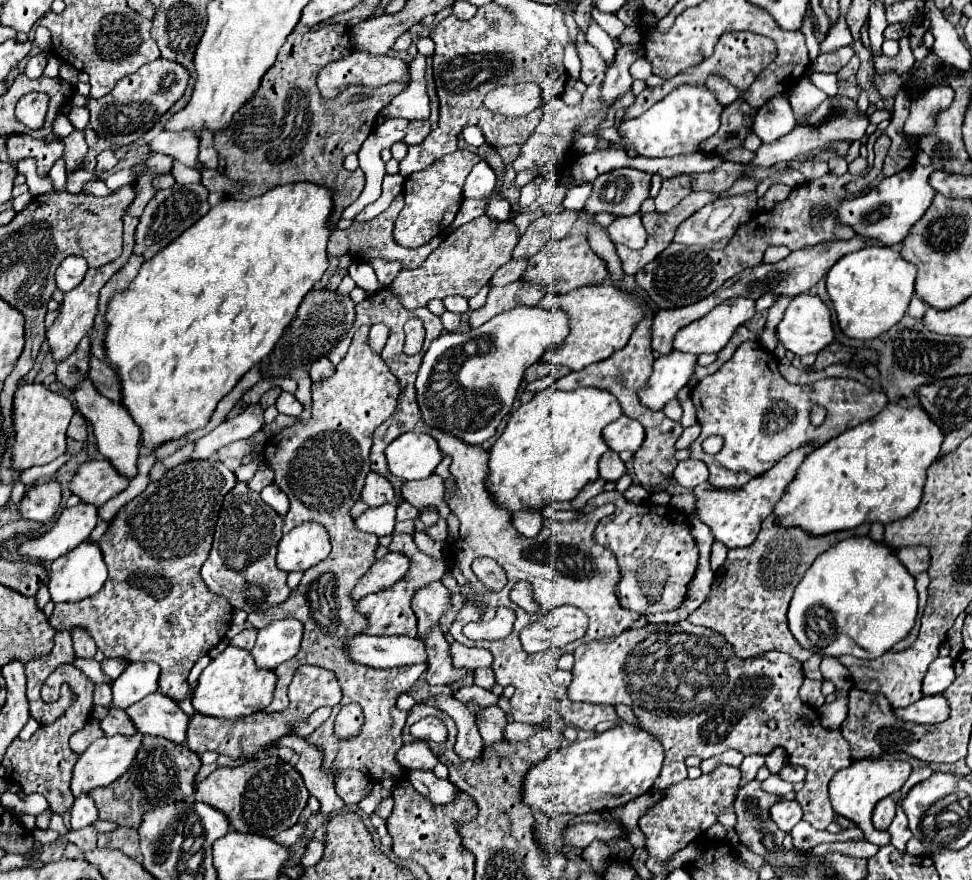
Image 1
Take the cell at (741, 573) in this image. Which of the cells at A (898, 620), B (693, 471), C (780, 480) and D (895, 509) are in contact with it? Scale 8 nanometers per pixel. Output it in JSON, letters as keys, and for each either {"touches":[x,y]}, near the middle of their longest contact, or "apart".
{"A":{"touches":[801,580]},"B":"apart","C":{"touches":[755,537]},"D":{"touches":[816,534]}}

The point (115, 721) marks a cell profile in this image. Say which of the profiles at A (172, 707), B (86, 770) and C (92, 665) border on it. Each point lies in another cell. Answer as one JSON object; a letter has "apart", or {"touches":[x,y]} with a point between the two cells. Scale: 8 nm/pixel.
{"A":{"touches":[131,720]},"B":{"touches":[120,734]},"C":"apart"}

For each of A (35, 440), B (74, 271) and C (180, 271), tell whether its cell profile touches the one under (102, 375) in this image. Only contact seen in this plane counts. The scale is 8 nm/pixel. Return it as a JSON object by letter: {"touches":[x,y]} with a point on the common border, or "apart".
{"A":"apart","B":"apart","C":{"touches":[119,379]}}

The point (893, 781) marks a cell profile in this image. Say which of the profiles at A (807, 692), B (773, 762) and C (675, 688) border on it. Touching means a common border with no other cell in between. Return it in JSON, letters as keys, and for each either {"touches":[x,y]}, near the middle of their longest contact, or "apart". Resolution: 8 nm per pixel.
{"A":"apart","B":"apart","C":{"touches":[828,787]}}

